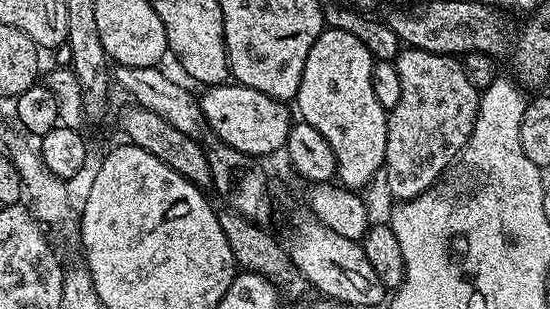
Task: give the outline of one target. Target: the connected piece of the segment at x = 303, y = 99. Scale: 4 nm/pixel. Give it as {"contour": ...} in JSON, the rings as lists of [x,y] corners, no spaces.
{"contour":[[[327,27],[315,39],[303,67],[295,109],[297,105],[300,120],[315,127],[331,143],[337,160],[336,180],[344,188],[361,191],[376,173],[378,176],[382,172],[387,151],[387,111],[399,103],[402,92],[396,64],[375,64],[371,51],[359,43],[356,32]]]}

